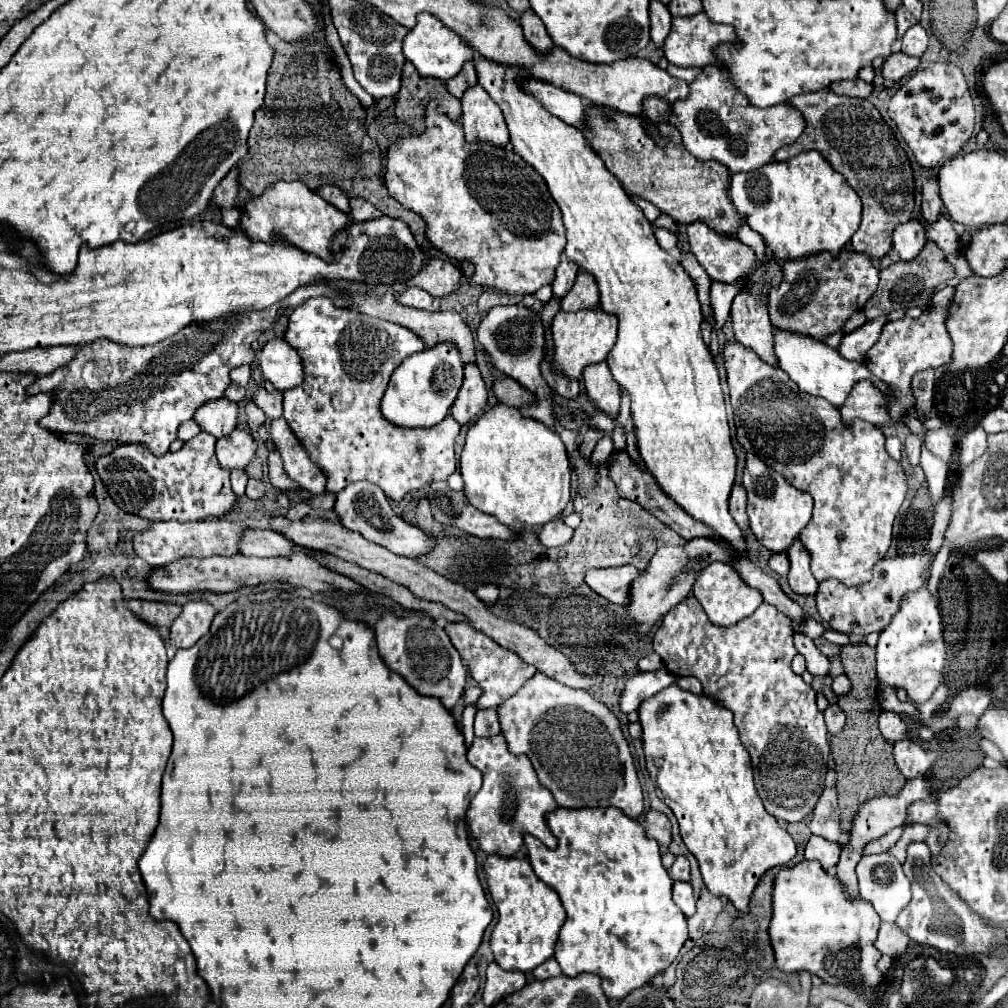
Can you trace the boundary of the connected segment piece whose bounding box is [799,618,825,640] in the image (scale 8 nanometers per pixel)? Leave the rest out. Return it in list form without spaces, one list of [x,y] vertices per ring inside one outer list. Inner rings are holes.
[[[809,618],[807,622],[805,622],[805,626],[799,626],[801,628],[801,632],[803,634],[807,634],[809,638],[819,638],[819,636],[823,636],[823,632],[825,632],[825,626],[823,624],[819,624],[819,622],[815,622],[813,618]]]

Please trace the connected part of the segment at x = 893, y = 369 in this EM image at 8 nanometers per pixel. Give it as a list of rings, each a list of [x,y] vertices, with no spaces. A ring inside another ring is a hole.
[[[945,288],[931,298],[929,312],[921,314],[917,320],[901,318],[895,322],[887,322],[881,332],[879,342],[867,352],[865,366],[879,380],[889,384],[893,388],[893,392],[897,394],[897,400],[893,400],[893,406],[897,406],[897,408],[891,408],[893,420],[901,420],[901,412],[907,410],[909,406],[913,406],[913,394],[911,394],[913,374],[927,370],[927,368],[941,368],[949,362],[949,356],[953,352],[953,342],[945,330],[945,320],[947,320],[947,310],[949,310],[951,298],[953,298],[953,290]],[[899,406],[905,406],[905,408],[899,408]]]

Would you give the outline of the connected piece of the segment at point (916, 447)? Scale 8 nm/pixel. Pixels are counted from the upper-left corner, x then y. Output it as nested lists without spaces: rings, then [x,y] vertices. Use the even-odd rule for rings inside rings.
[[[909,434],[907,440],[905,440],[905,454],[907,454],[907,460],[909,464],[915,468],[919,466],[919,454],[921,454],[921,440],[915,436],[915,434]]]

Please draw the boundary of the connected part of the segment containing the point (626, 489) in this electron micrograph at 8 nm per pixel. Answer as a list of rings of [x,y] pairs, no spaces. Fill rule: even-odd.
[[[619,450],[619,452],[613,452],[613,454],[607,458],[607,466],[609,466],[609,476],[611,476],[611,480],[615,482],[619,496],[641,504],[647,512],[651,512],[651,514],[653,514],[655,518],[659,518],[663,524],[667,524],[669,528],[673,528],[673,530],[675,530],[679,536],[683,536],[685,540],[693,540],[693,538],[697,538],[697,536],[713,536],[713,534],[715,534],[713,528],[709,528],[709,526],[705,526],[703,522],[699,522],[699,520],[695,520],[693,516],[689,516],[673,498],[669,498],[669,496],[661,490],[661,486],[657,484],[657,480],[653,480],[653,474],[651,474],[651,472],[647,472],[647,470],[641,472],[641,466],[639,466],[637,462],[633,462],[627,452],[621,452],[621,450]]]

